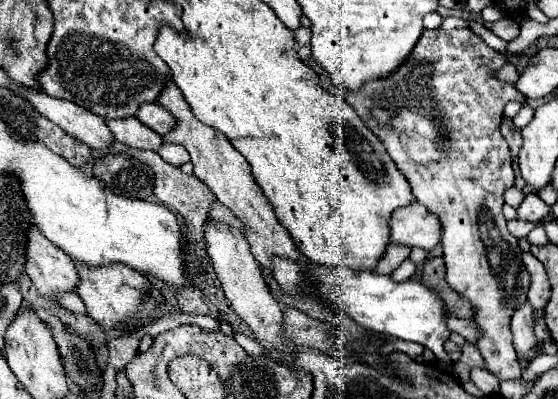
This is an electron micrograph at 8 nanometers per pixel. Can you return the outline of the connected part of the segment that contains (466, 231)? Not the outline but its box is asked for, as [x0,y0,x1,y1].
[306,18,530,380]

